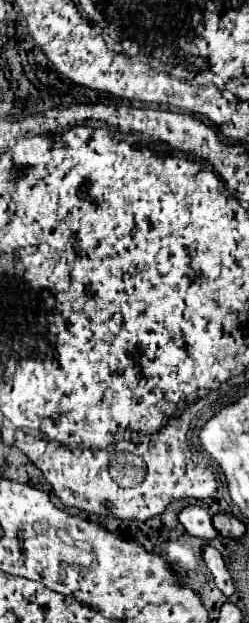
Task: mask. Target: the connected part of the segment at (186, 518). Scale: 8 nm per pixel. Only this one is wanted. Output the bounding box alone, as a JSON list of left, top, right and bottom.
[179,506,219,542]

